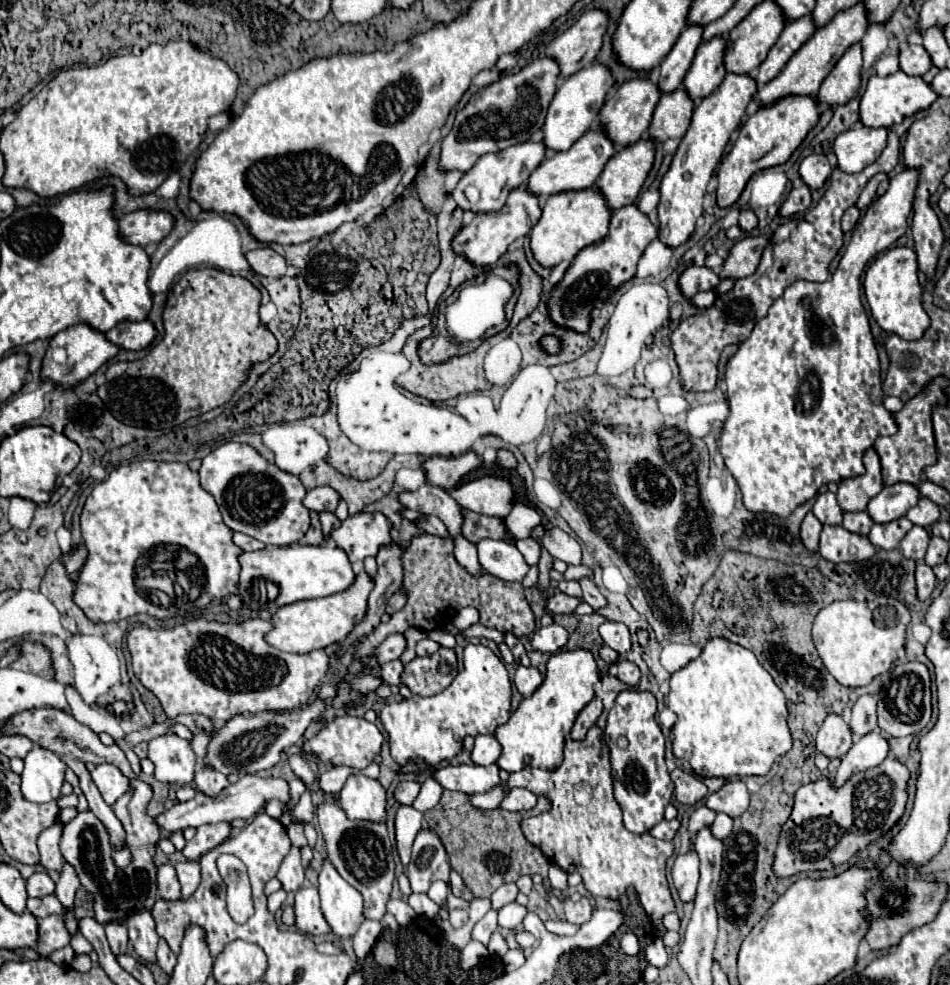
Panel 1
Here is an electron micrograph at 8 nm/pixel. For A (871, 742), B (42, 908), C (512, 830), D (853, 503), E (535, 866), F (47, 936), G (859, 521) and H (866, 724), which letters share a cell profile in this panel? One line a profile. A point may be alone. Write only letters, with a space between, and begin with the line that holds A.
A
B
C E
D
F
G
H

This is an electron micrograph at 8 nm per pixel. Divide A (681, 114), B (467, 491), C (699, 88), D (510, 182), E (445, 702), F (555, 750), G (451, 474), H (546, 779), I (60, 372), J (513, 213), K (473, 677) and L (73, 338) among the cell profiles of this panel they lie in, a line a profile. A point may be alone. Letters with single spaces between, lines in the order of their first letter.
A
B
C
D
E K
F
G
H
I L
J

